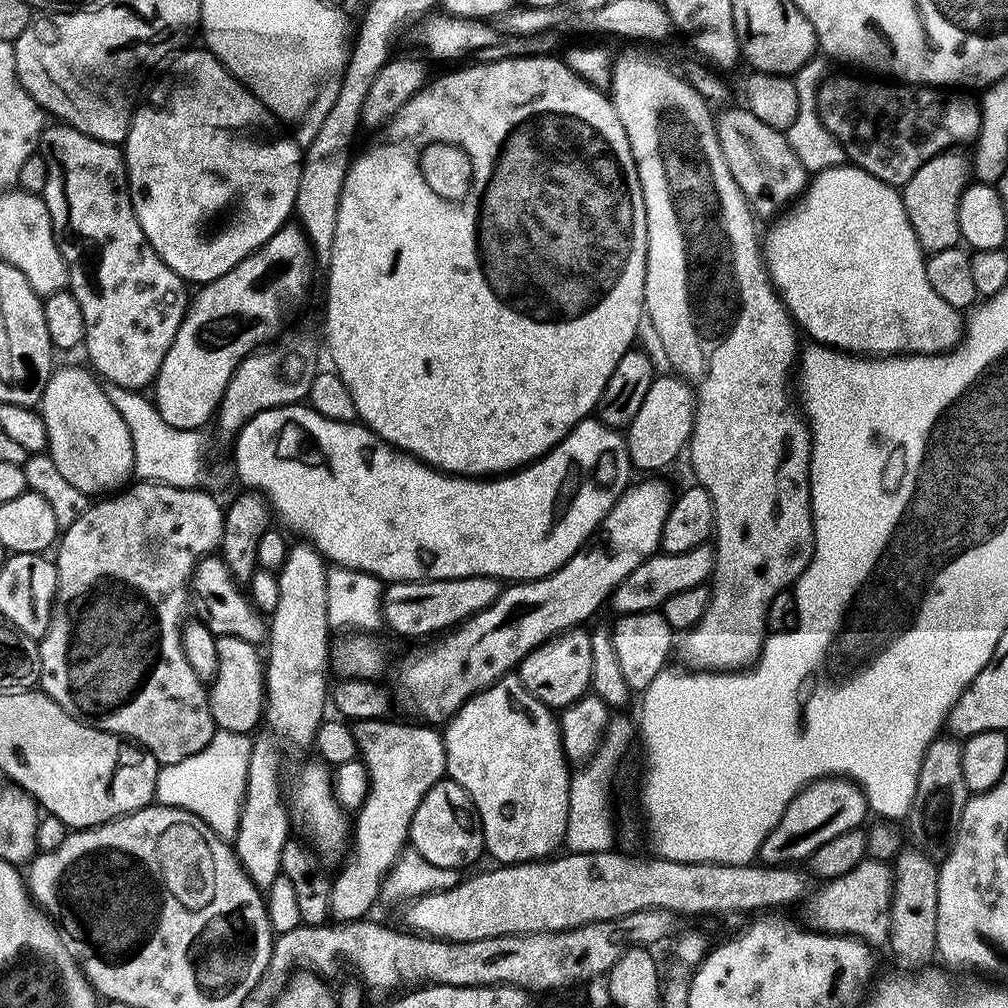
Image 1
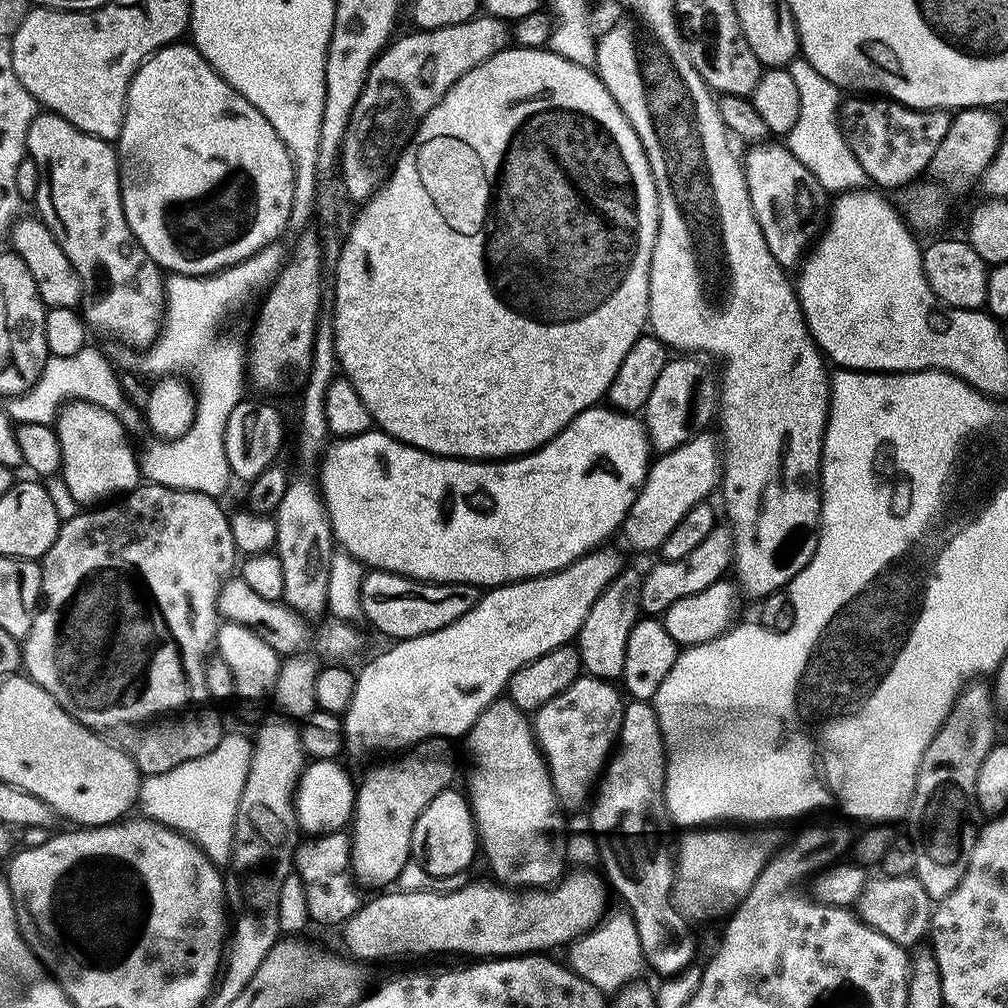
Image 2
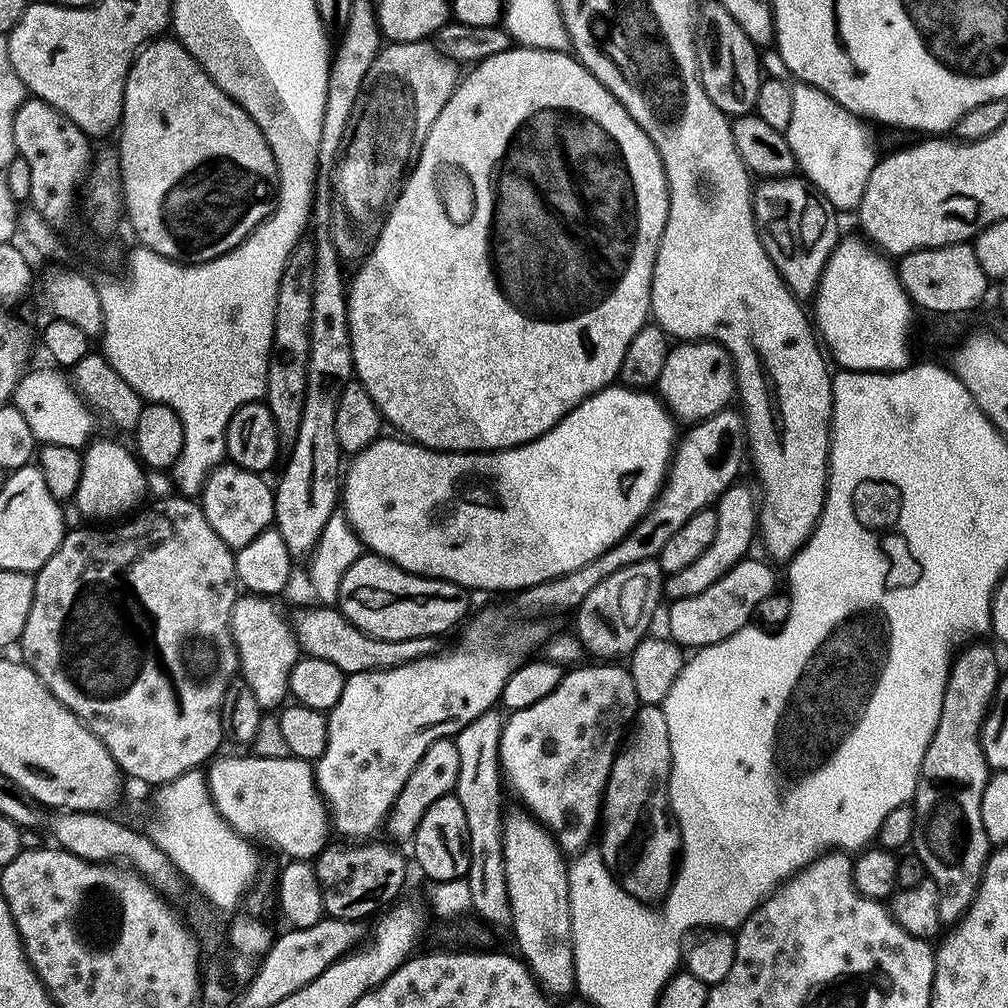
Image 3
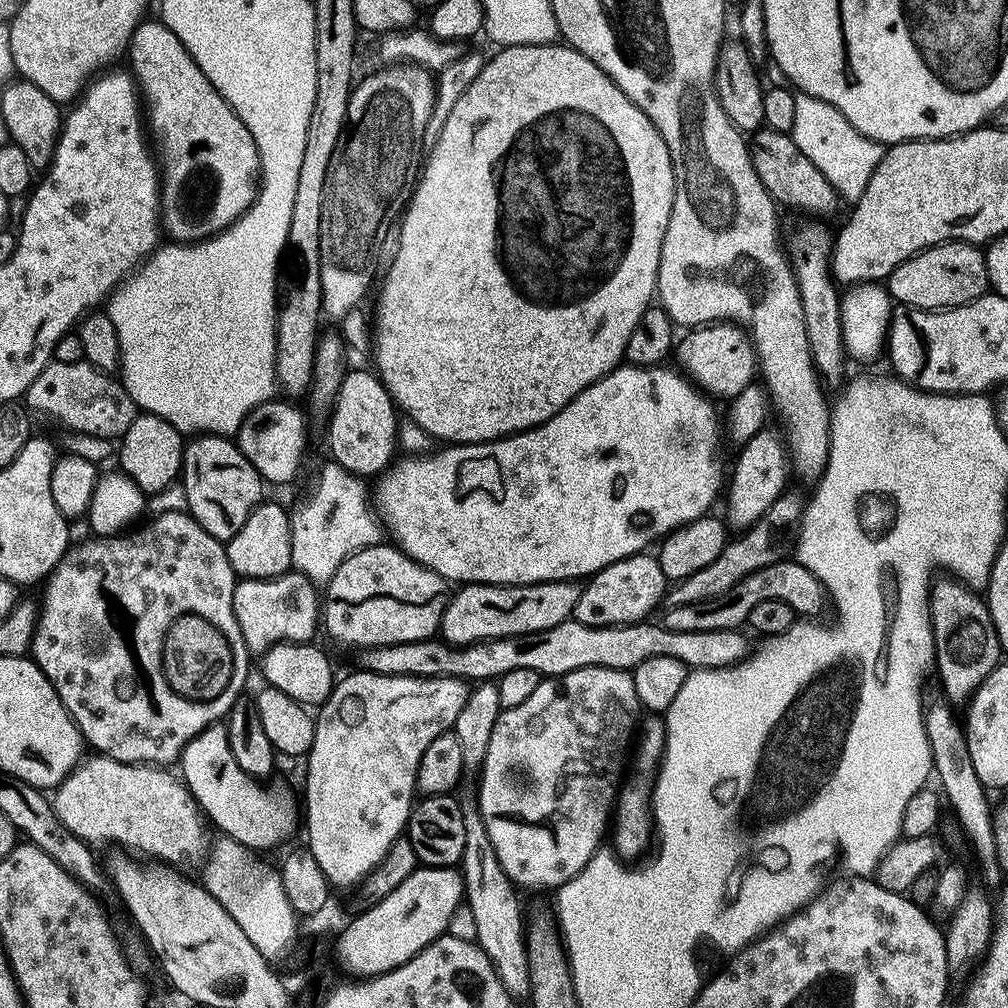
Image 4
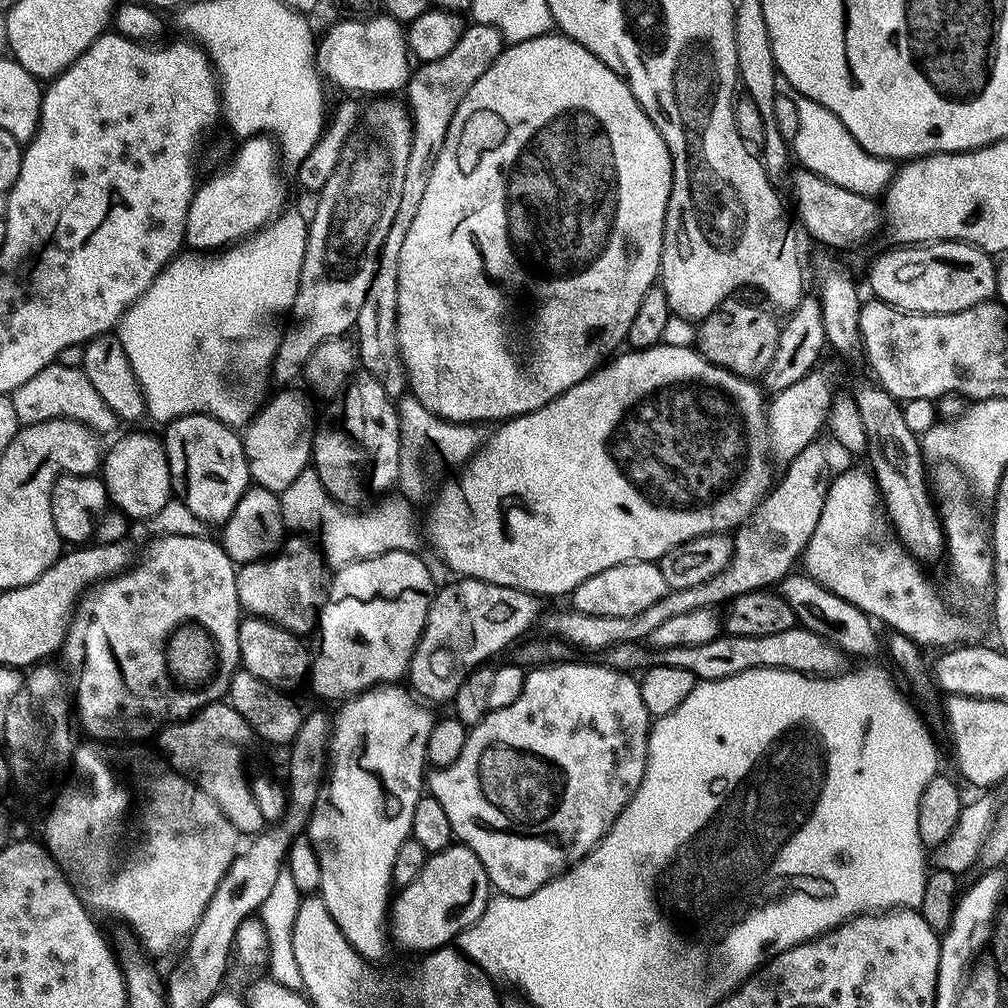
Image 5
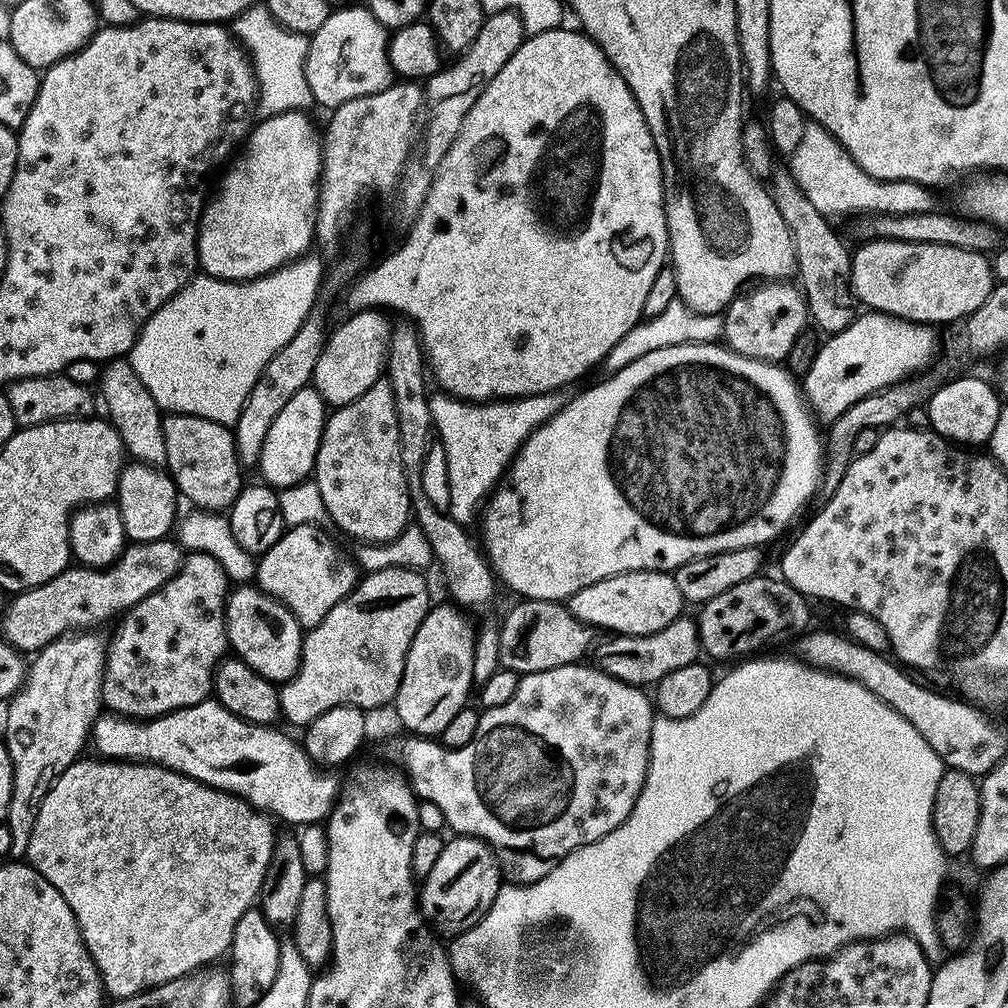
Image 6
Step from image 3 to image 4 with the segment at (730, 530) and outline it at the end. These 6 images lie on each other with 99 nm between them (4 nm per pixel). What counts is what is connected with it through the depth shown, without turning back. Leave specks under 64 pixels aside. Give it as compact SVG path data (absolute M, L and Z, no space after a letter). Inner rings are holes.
M771 430L754 434L754 438L743 441L740 458L736 462L736 470L731 471L730 481L726 486L726 500L728 496L728 516L726 524L729 529L745 530L760 518L780 496L785 494L790 476L790 456L786 451L786 444L779 435Z

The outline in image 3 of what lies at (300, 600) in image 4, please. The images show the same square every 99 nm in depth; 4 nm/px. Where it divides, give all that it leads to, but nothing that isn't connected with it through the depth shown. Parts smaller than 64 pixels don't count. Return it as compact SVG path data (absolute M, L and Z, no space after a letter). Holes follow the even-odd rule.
M240 594L237 595L232 613L228 616L236 653L240 659L239 675L249 684L258 706L263 710L276 707L279 709L285 703L289 695L288 679L293 666L302 656L293 625L284 621L283 614L276 609L276 603L275 599L267 596Z

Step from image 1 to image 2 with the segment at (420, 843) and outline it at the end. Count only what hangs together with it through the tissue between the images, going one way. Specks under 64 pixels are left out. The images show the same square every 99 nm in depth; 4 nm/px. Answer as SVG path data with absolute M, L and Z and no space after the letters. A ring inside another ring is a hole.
M455 787L434 794L430 806L418 814L412 835L412 856L415 863L434 877L446 877L471 869L472 859L478 856L478 831L469 797Z

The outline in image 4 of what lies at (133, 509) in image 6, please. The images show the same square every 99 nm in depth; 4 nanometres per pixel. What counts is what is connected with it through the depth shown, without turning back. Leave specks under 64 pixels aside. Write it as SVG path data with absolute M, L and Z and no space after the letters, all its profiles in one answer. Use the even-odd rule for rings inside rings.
M149 412L137 414L118 444L119 471L129 476L145 494L162 492L177 483L181 475L185 443L185 437L170 422Z

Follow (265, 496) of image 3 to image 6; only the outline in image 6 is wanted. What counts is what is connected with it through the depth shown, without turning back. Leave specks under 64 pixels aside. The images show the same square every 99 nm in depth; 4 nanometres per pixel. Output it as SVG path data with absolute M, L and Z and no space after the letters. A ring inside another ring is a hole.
M168 414L162 434L166 438L167 471L176 483L176 491L200 510L219 513L231 509L240 493L242 465L236 453L233 429L210 418Z

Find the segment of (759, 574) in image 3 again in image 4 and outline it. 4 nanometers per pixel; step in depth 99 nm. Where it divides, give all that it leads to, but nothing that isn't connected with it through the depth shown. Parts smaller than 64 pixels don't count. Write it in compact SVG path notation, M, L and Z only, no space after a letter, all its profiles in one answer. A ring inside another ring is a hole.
M785 558L777 561L776 564L768 565L764 569L758 569L749 576L742 578L736 585L731 586L730 590L725 593L718 594L713 600L703 601L701 604L680 605L677 608L668 608L665 616L662 617L664 627L670 630L730 630L731 628L739 629L745 623L750 614L750 610L754 610L754 606L758 606L761 602L786 602L786 606L790 606L790 610L794 610L797 617L800 618L816 618L820 611L823 610L824 604L826 608L826 593L820 580L810 574L810 570L806 570L806 566L802 566L794 558Z

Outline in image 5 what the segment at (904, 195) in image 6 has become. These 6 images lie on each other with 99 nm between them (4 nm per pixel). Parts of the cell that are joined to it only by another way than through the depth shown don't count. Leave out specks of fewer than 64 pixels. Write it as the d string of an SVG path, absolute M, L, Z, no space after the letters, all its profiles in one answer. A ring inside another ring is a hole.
M802 95L795 97L798 106L798 134L790 142L794 160L801 169L820 175L826 182L852 190L855 194L879 197L887 189L894 175L894 164L880 156L871 156L842 126L842 122L826 106Z

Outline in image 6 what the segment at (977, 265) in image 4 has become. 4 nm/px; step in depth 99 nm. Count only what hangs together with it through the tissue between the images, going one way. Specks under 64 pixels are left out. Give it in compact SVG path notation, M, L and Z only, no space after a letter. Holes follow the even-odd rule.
M869 239L850 256L852 263L852 293L865 309L885 312L916 324L952 324L963 322L974 314L994 287L994 268L984 252L960 249L946 244L915 244L910 241Z

